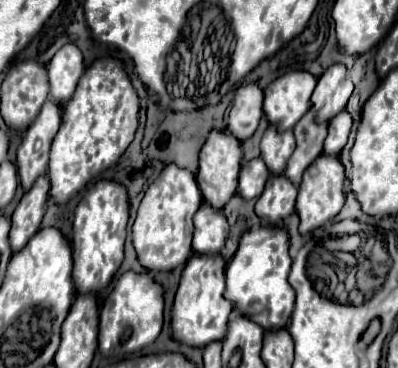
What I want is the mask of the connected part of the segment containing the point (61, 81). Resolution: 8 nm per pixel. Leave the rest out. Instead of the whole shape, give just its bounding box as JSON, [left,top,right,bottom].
[47,44,85,104]

